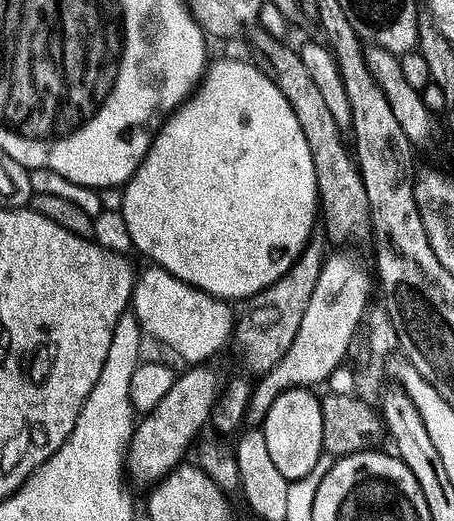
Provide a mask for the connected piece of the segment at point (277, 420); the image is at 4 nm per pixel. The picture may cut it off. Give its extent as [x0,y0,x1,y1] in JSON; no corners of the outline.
[261,387,324,481]

